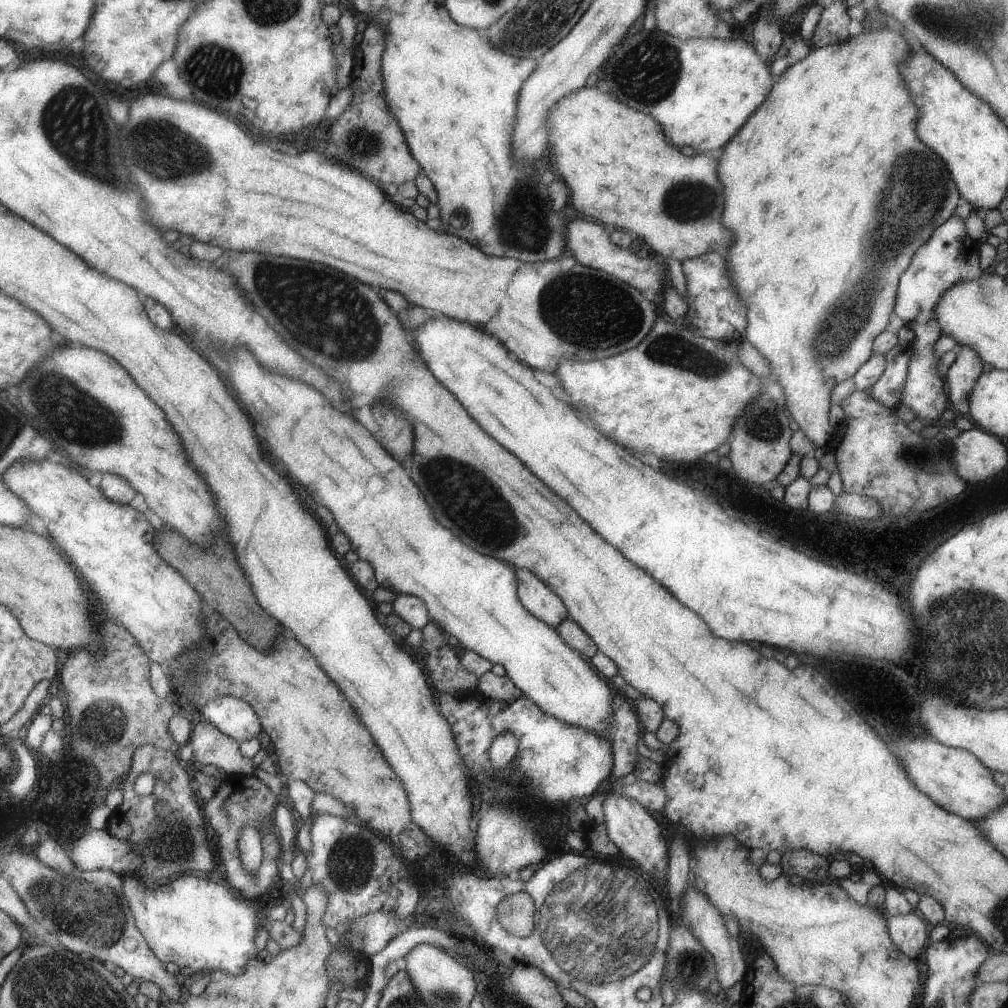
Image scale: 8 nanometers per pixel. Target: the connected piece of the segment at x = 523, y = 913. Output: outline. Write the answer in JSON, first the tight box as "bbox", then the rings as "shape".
{"bbox":[496,892,534,936],"shape":[[[526,892],[504,896],[496,906],[499,924],[508,933],[527,936],[534,924],[534,900]]]}

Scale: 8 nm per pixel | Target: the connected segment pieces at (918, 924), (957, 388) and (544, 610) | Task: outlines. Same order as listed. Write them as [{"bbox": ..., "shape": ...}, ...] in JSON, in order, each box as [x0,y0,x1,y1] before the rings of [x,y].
[{"bbox":[885,911,929,959],"shape":[[[917,911],[909,912],[905,916],[889,915],[885,922],[891,941],[908,958],[915,959],[923,947],[927,946],[929,925]]]},{"bbox":[943,345,983,416],"shape":[[[967,345],[959,346],[959,352],[948,366],[948,372],[943,376],[943,381],[950,408],[957,415],[966,416],[969,408],[969,391],[983,372],[981,367],[983,362],[974,348]]]},{"bbox":[516,568,568,627],"shape":[[[517,568],[516,591],[525,610],[546,625],[553,627],[568,618],[568,612],[561,599],[549,590],[532,572]]]}]

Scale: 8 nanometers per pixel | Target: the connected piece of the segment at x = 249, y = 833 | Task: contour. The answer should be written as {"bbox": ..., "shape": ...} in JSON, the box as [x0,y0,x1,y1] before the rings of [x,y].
{"bbox":[238,823,264,875],"shape":[[[249,823],[241,829],[238,836],[238,847],[245,870],[251,875],[260,872],[264,861],[264,844],[261,830]]]}

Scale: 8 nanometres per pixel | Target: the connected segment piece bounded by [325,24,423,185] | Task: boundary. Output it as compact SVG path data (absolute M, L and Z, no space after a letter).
M369 25L365 28L363 39L355 47L356 60L353 70L354 90L351 104L345 112L333 122L331 142L335 148L329 148L325 154L333 160L341 160L351 168L361 170L369 178L375 178L381 184L400 185L415 181L422 174L423 168L413 156L406 134L397 117L388 108L384 95L384 76L382 75L382 58L386 49L386 31L382 26Z

